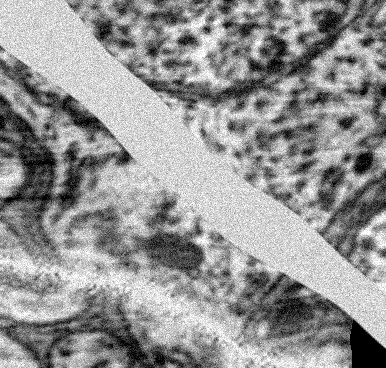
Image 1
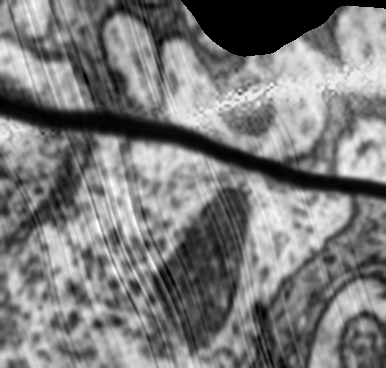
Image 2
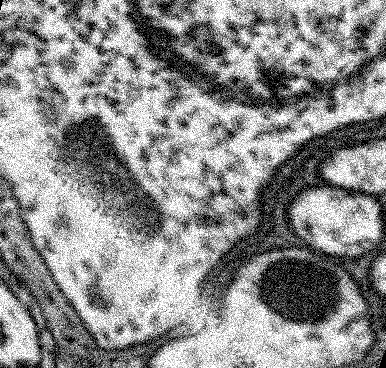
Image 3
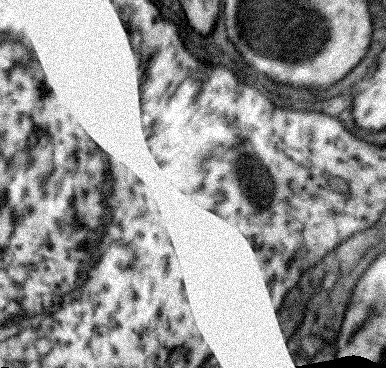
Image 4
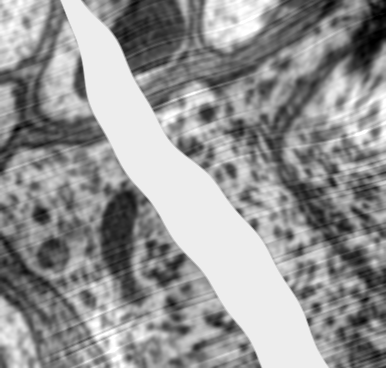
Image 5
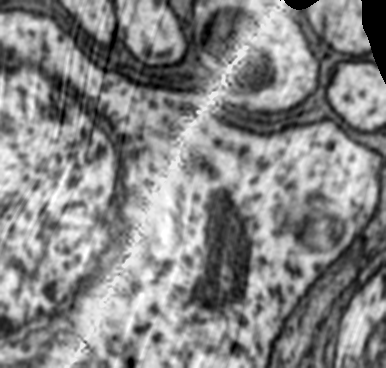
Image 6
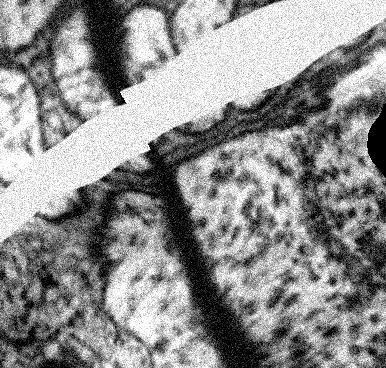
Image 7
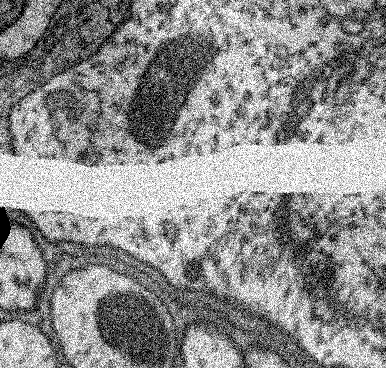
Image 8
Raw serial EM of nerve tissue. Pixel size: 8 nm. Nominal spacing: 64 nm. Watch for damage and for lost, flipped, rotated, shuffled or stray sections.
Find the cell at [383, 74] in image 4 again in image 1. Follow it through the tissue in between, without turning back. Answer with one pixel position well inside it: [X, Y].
[84, 358]

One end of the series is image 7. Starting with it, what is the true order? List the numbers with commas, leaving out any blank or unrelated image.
7, 2, 3, 8, 6, 5, 4, 1

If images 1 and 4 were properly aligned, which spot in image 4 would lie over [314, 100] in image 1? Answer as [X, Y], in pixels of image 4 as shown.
[113, 310]

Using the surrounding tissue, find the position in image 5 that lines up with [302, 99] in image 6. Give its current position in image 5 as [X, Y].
[44, 125]

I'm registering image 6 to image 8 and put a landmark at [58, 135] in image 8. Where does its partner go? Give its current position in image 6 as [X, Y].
[322, 189]

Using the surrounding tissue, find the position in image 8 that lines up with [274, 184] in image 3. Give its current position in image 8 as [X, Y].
[223, 292]

